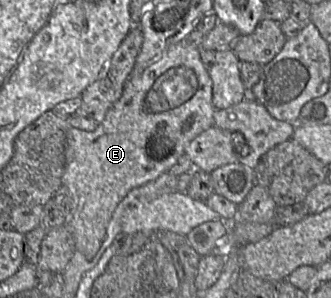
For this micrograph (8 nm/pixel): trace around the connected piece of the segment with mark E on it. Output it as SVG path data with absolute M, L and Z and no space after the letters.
M182 40L167 47L162 56L140 74L130 75L120 99L94 131L70 127L67 132L62 185L67 187L71 196L71 211L65 226L74 238L75 251L80 251L88 260L93 259L121 200L133 188L167 173L185 154L186 146L199 134L214 126L215 111L212 103L212 80L201 60L199 47L188 40Z

